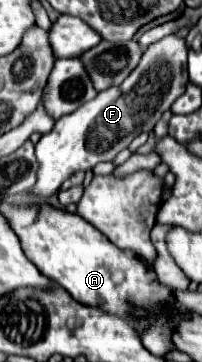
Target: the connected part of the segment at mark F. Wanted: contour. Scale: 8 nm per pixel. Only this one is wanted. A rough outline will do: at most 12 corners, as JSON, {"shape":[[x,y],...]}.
{"shape":[[168,35],[122,85],[36,143],[30,191],[112,161],[186,91],[186,41]]}

